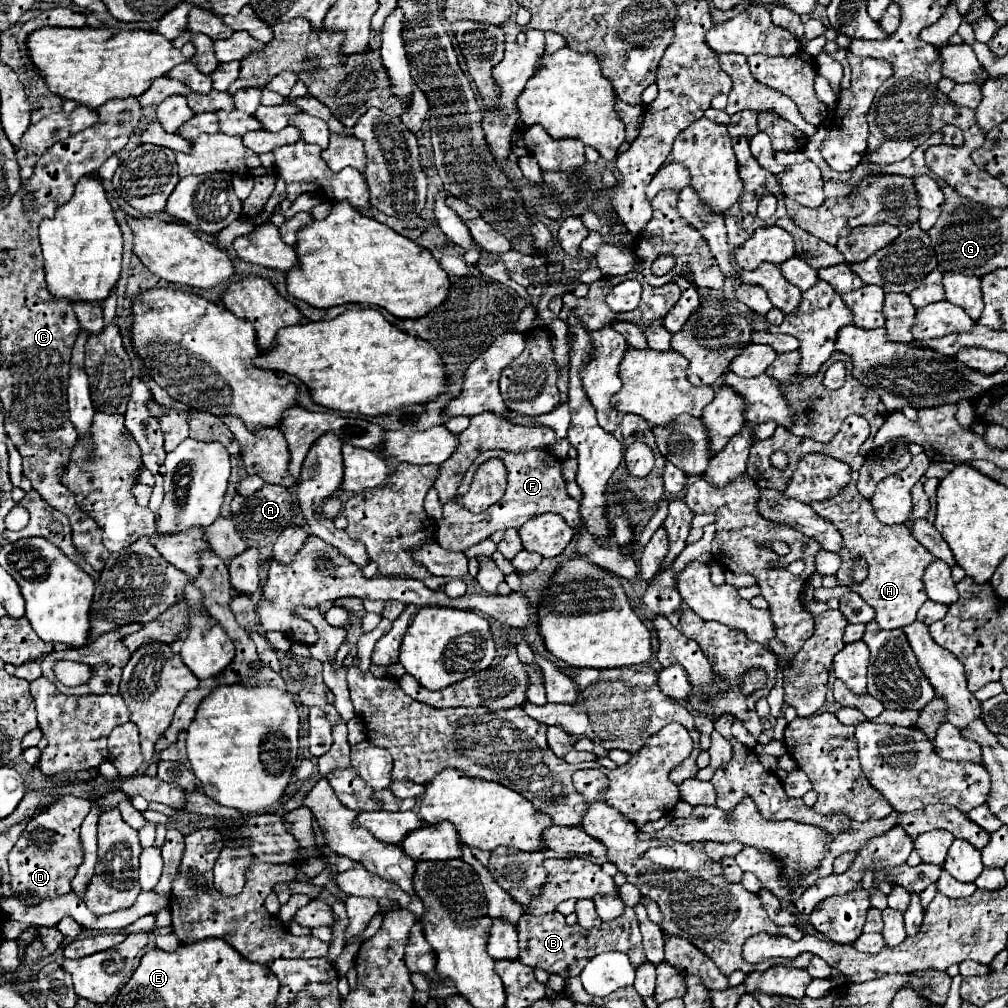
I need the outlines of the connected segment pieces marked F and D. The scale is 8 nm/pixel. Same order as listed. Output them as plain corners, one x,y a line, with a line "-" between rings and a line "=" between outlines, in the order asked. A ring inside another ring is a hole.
488,450
484,454
480,454
472,466
468,468
468,474
464,474
462,484
456,490
456,498
444,504
444,516
438,522
438,530
436,530
436,542
446,548
446,550
454,550
454,552
462,552
468,546
490,538
496,530
506,530
506,528
520,528
526,520
546,514
546,512
554,512
560,514
570,528
578,528
582,524
580,518
580,504
568,496
566,492
566,482
562,478
562,468
560,468
560,460
550,452
550,450
526,450
526,452
506,452
506,450
-
498,456
504,460
506,468
508,468
508,488
504,498
498,504
492,504
488,510
480,512
480,514
472,514
470,510
466,510
460,502
460,498
468,492
468,486
472,482
472,474
476,472
478,464
=
66,794
26,824
26,830
20,834
18,842
8,854
10,890
18,896
22,904
34,904
28,898
54,900
72,890
70,880
74,878
76,868
82,862
80,824
90,812
90,806
90,800

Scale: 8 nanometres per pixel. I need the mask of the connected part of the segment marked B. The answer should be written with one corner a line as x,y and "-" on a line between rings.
626,882
624,886
620,886
620,898
624,900
624,906
626,906
624,914
612,922
602,922
600,926
592,930
584,930
578,924
568,926
560,912
550,912
542,916
522,914
522,918
516,924
518,938
520,938
520,962
524,962
526,966
542,968
546,972
558,972
564,978
580,974
580,970
594,956
608,950
626,952
632,958
634,966
642,964
646,958
644,958
644,948
642,948
642,936
638,930
638,920
634,914
634,904
640,898
640,890
636,890
636,886

